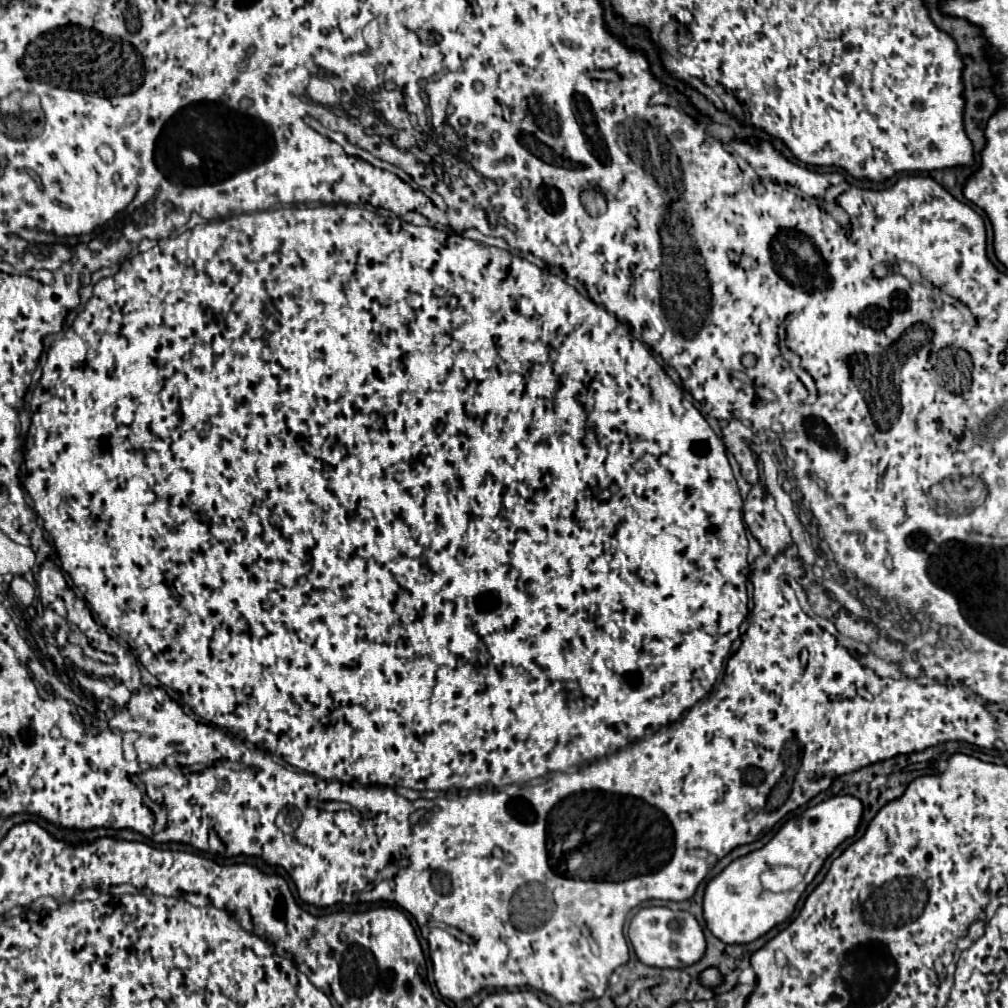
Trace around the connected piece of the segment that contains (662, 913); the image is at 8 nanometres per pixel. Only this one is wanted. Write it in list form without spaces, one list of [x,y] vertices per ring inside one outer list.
[[[643,907],[629,925],[629,941],[643,965],[661,969],[685,969],[705,953],[705,935],[697,919],[687,911],[673,911],[669,907]]]

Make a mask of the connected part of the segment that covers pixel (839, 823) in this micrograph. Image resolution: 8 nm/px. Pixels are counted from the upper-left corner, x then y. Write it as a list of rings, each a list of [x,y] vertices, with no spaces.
[[[837,795],[807,809],[799,817],[789,819],[765,847],[735,859],[715,879],[707,883],[703,917],[709,931],[723,943],[745,945],[787,921],[795,911],[801,893],[819,873],[825,859],[835,851],[837,845],[841,845],[847,837],[855,835],[861,817],[863,803],[857,797]]]

